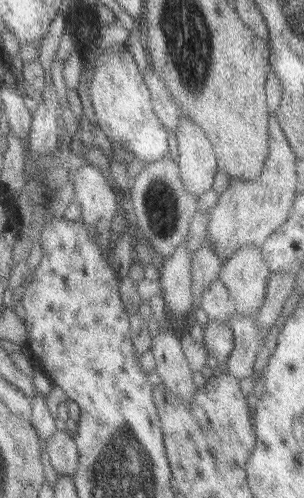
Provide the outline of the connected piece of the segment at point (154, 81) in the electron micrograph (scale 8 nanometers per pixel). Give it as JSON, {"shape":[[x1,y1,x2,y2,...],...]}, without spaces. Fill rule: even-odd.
{"shape":[[152,66,146,69,143,82,150,94,152,113,160,120,161,124,166,126,166,130,174,130,176,120,180,118,179,109,174,104,174,100,170,98,170,92,166,90,166,86,162,84,162,80,158,78,158,73,152,69]]}

